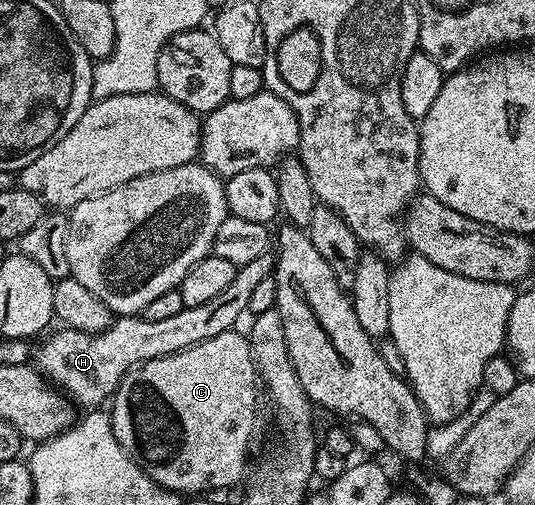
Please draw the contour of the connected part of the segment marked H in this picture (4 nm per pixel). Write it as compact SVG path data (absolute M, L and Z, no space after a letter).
M265 255L254 259L254 263L239 266L233 281L226 291L199 307L184 307L178 315L167 319L146 319L143 315L120 315L113 320L110 327L101 333L74 331L63 327L57 328L53 337L43 338L44 346L35 350L34 365L51 384L59 387L77 406L100 407L115 393L120 380L134 367L150 359L174 355L194 347L214 335L222 335L233 328L240 316L248 313L250 294L258 282L273 276L274 261Z

